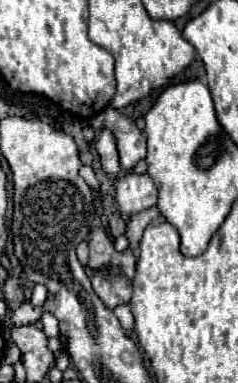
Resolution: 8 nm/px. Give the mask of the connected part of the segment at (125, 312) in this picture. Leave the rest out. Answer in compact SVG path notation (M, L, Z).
M125 304L125 306L117 306L117 308L115 308L115 316L119 318L119 322L121 322L125 334L131 336L133 326L135 326L135 320L133 320L133 314L131 314L131 308L129 308L127 304Z

